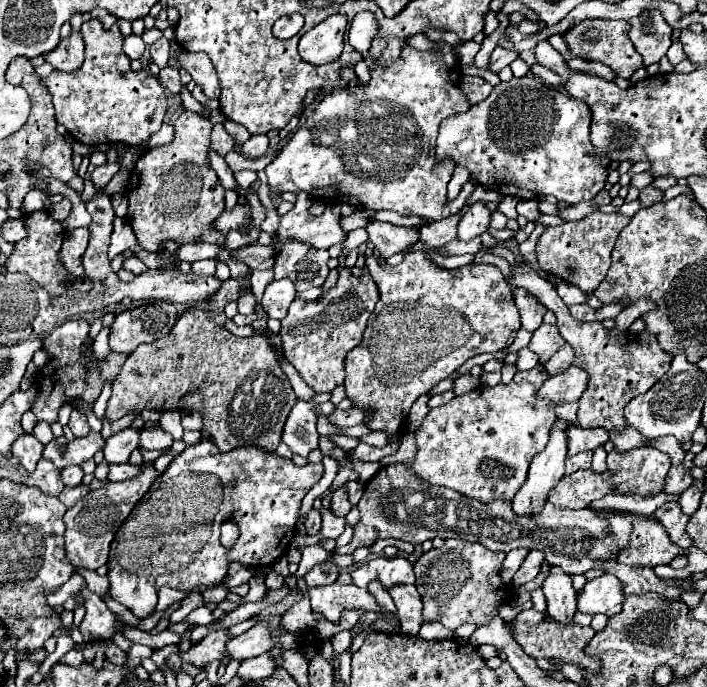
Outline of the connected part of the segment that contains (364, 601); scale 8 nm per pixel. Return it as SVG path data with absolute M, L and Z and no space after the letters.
M330 584L320 588L310 588L310 604L314 612L320 612L330 622L338 622L340 612L344 608L364 608L364 610L386 612L376 604L374 596L368 594L366 588L358 588L354 584L350 586Z

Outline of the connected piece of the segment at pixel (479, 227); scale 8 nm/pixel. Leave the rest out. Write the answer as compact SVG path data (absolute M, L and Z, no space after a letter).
M476 202L470 206L470 210L462 216L458 222L458 240L472 240L488 230L490 222L490 210L484 206L484 202Z

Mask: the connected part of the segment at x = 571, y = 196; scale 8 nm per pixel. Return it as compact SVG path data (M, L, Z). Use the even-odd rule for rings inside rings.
M526 74L522 78L512 78L510 82L500 82L492 94L480 104L470 106L466 112L448 116L440 124L440 134L436 142L436 162L452 160L456 166L468 168L470 176L484 188L502 190L504 196L518 196L520 200L530 200L538 196L552 194L568 204L578 204L580 200L594 198L606 182L608 160L594 160L590 144L590 112L582 100L568 96L552 86L546 86L536 76Z

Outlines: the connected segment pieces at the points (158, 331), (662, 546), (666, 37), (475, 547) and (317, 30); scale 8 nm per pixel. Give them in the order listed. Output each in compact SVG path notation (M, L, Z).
M152 302L130 308L116 316L110 326L110 348L114 352L132 352L144 342L152 342L170 332L176 322L176 306L170 302Z
M632 514L632 534L630 534L630 542L628 546L620 548L614 558L620 564L628 564L628 566L656 566L656 564L670 564L670 560L674 556L684 556L682 548L676 548L670 540L668 534L664 532L664 526L660 524L660 520L656 520L654 516L638 516Z
M650 10L648 14L640 14L632 18L630 24L632 24L630 30L632 42L636 44L636 50L642 54L644 66L660 62L672 44L672 28L662 18L662 14Z
M450 538L442 548L432 548L424 552L414 564L416 588L422 596L422 616L426 622L442 622L444 628L456 630L464 622L474 622L478 626L486 624L494 614L498 604L508 604L512 596L504 592L506 584L500 584L498 570L506 554L490 552L478 542Z
M333 14L308 30L298 44L302 60L310 64L334 62L344 48L344 35L347 26L345 15Z

